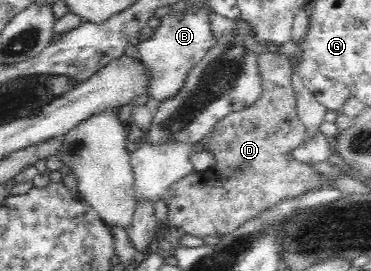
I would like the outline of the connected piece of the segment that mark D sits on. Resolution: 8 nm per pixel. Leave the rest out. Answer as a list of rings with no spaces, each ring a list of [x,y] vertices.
[[[271,50],[261,53],[257,58],[259,74],[263,81],[263,92],[253,106],[239,112],[231,112],[217,124],[205,136],[207,151],[217,157],[217,164],[203,170],[193,171],[181,180],[173,182],[162,194],[167,203],[167,221],[169,227],[181,229],[183,234],[204,239],[205,236],[217,236],[222,238],[240,228],[247,220],[251,220],[261,209],[276,203],[283,197],[290,197],[305,192],[307,189],[318,187],[324,179],[310,164],[301,164],[290,160],[287,153],[291,149],[305,144],[311,135],[319,131],[320,125],[325,119],[326,108],[313,98],[304,85],[297,86],[297,90],[290,85],[290,62],[281,55],[281,51]]]

